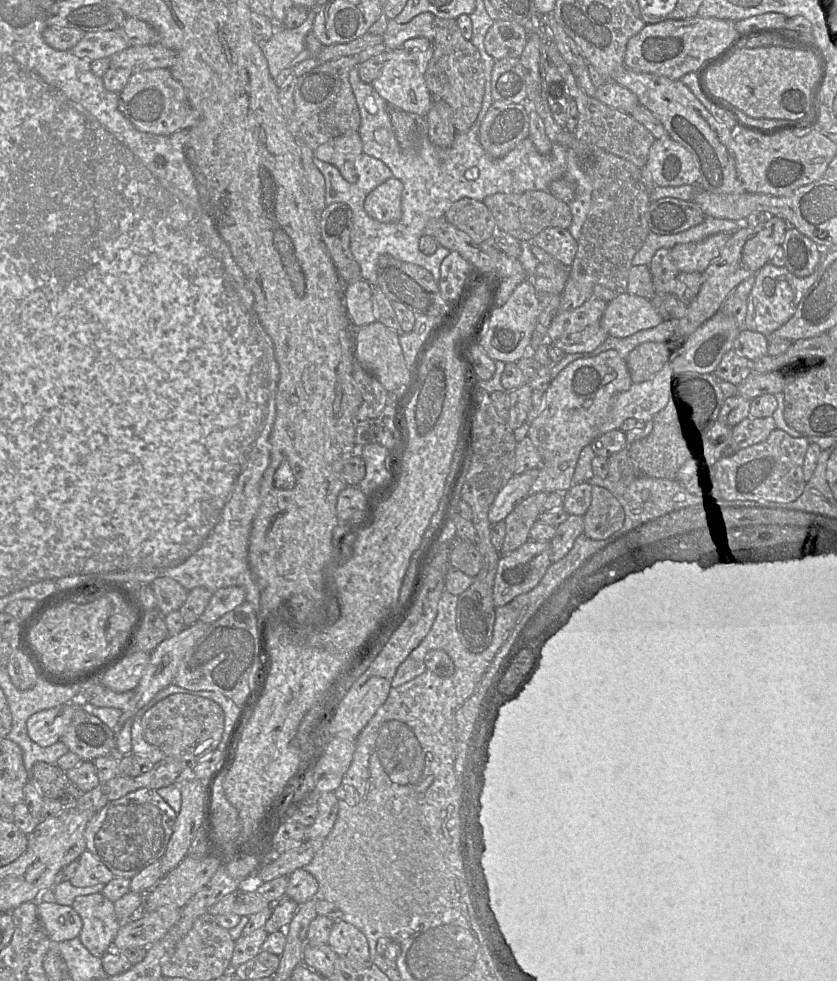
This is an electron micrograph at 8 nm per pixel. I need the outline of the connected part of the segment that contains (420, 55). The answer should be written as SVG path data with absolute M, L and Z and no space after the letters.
M433 43L424 51L409 51L402 47L389 51L389 58L385 61L378 77L372 82L374 90L391 107L425 117L433 102L425 82L425 72L432 56Z

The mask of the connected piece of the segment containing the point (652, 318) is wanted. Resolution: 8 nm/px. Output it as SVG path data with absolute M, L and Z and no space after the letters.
M625 292L608 302L600 324L609 336L625 338L662 321L649 299Z

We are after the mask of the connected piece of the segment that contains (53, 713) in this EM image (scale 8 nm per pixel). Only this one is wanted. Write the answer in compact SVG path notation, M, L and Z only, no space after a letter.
M65 703L31 715L26 723L30 739L41 747L61 739L75 713L75 703Z

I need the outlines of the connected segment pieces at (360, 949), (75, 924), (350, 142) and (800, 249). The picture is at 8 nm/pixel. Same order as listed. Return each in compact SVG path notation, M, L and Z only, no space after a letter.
M344 920L333 924L328 945L338 957L358 963L369 962L369 946L365 935Z
M37 900L39 920L52 943L70 940L80 935L82 919L72 906Z
M358 131L347 132L320 145L314 156L337 167L345 180L355 183L358 179L355 159L363 153L363 145Z
M789 226L782 242L786 258L785 267L796 277L811 275L821 257L821 247L795 227Z

